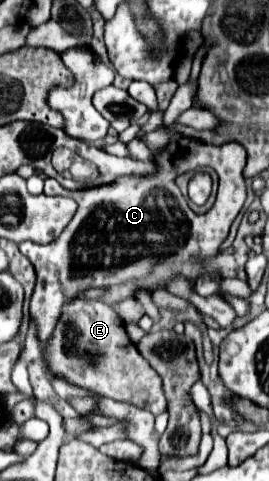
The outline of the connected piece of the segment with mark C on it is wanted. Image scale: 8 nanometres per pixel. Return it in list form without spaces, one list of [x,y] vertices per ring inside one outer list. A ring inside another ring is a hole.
[[[174,135],[174,137],[178,137],[178,149],[170,149],[170,147],[162,149],[162,153],[156,155],[158,173],[152,173],[150,177],[120,177],[114,185],[90,187],[90,189],[80,189],[80,191],[68,191],[56,179],[46,179],[44,195],[72,197],[78,203],[78,211],[72,217],[72,221],[68,223],[68,227],[64,229],[64,233],[60,237],[56,237],[52,243],[48,243],[48,245],[38,245],[32,241],[20,243],[20,251],[30,259],[30,263],[36,269],[36,287],[30,297],[30,315],[34,317],[34,321],[38,325],[38,335],[42,341],[50,337],[50,333],[60,317],[62,303],[76,297],[78,291],[82,291],[86,287],[104,289],[108,285],[136,281],[138,277],[148,275],[152,271],[152,267],[156,265],[158,257],[164,257],[164,253],[176,253],[174,257],[170,257],[170,261],[212,257],[214,251],[218,251],[220,243],[228,237],[230,225],[246,201],[246,183],[242,177],[242,169],[246,165],[244,147],[236,141],[234,143],[230,141],[224,145],[208,145],[198,139],[186,139],[182,135]],[[200,165],[212,167],[220,177],[218,197],[216,197],[212,209],[206,211],[204,215],[196,215],[186,205],[186,199],[182,197],[182,193],[174,181],[182,171],[188,171],[188,169],[200,167]]]

